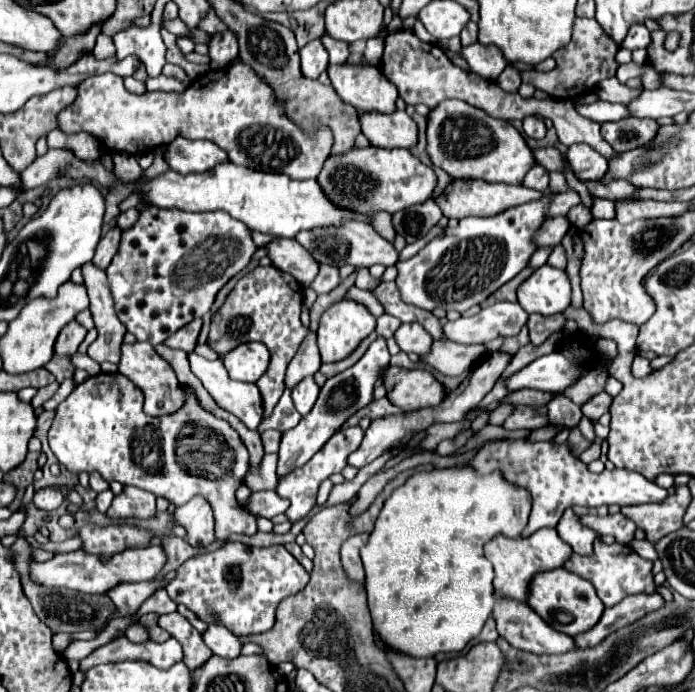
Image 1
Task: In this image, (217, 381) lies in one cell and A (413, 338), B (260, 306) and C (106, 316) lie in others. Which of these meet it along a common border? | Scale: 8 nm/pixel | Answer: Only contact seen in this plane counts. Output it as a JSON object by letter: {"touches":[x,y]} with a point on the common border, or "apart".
{"A":"apart","B":{"touches":[261,399]},"C":"apart"}

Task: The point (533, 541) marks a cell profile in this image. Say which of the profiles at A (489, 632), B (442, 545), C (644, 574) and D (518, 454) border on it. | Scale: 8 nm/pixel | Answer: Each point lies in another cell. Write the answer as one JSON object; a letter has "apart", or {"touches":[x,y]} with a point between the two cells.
{"A":"apart","B":{"touches":[489,559]},"C":{"touches":[566,559]},"D":{"touches":[537,530]}}

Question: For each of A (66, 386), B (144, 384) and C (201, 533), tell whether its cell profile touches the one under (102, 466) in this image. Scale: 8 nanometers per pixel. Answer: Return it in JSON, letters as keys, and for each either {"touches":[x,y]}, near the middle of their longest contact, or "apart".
{"A":{"touches":[66,397]},"B":{"touches":[144,398]},"C":{"touches":[211,507]}}

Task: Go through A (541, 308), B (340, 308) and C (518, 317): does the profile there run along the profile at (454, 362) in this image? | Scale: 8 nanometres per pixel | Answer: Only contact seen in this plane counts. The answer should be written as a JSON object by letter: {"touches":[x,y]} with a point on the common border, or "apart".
{"A":"apart","B":"apart","C":{"touches":[463,343]}}

